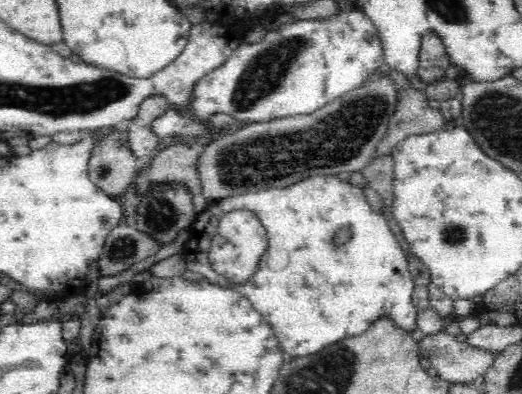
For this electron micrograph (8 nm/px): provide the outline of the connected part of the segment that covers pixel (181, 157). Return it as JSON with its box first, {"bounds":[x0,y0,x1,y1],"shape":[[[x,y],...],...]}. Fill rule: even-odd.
{"bounds":[144,143,202,195],"shape":[[[186,143],[168,146],[158,152],[151,162],[144,162],[150,166],[150,183],[184,183],[193,195],[202,194],[202,185],[196,169],[198,156],[199,154]]]}

